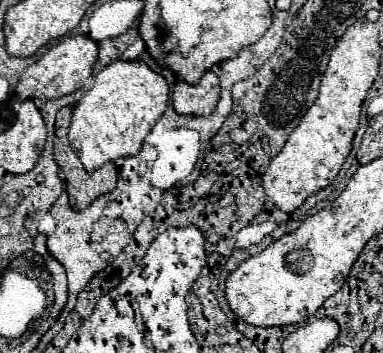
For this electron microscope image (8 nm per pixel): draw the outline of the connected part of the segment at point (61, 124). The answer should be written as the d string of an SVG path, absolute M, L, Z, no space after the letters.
M63 107L57 111L57 121L55 121L55 161L61 169L61 173L65 175L65 183L67 183L67 193L69 193L69 203L73 209L85 209L87 205L91 205L99 195L107 195L111 193L115 187L117 187L117 167L115 163L107 163L95 171L87 171L77 153L71 149L69 141L67 141L67 129L69 129L69 123L71 123L71 113L73 113L73 107Z

